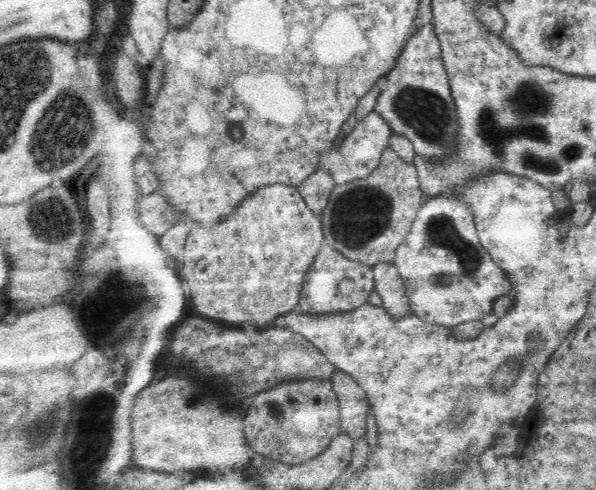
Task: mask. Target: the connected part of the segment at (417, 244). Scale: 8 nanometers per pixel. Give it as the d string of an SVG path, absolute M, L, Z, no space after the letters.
M444 194L424 201L419 207L408 235L397 247L393 264L402 278L411 315L429 324L454 327L467 321L482 320L492 312L494 299L508 294L512 289L510 278L482 246L470 206L464 200L453 200Z

